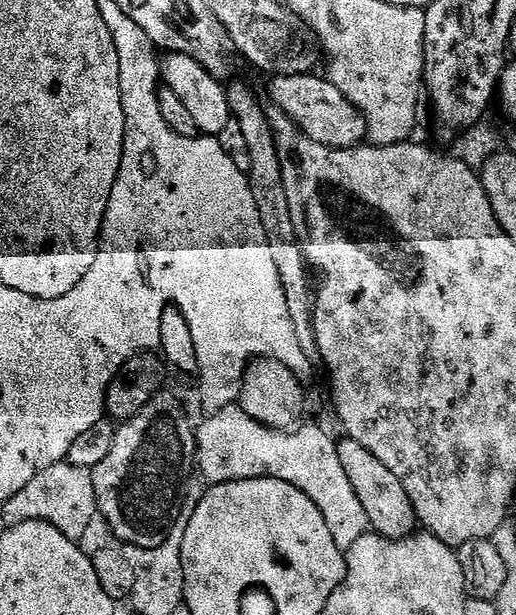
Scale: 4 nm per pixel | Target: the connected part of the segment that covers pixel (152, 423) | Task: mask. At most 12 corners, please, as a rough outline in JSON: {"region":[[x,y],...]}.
{"region":[[161,391],[91,469],[121,545],[166,542],[194,424]]}

